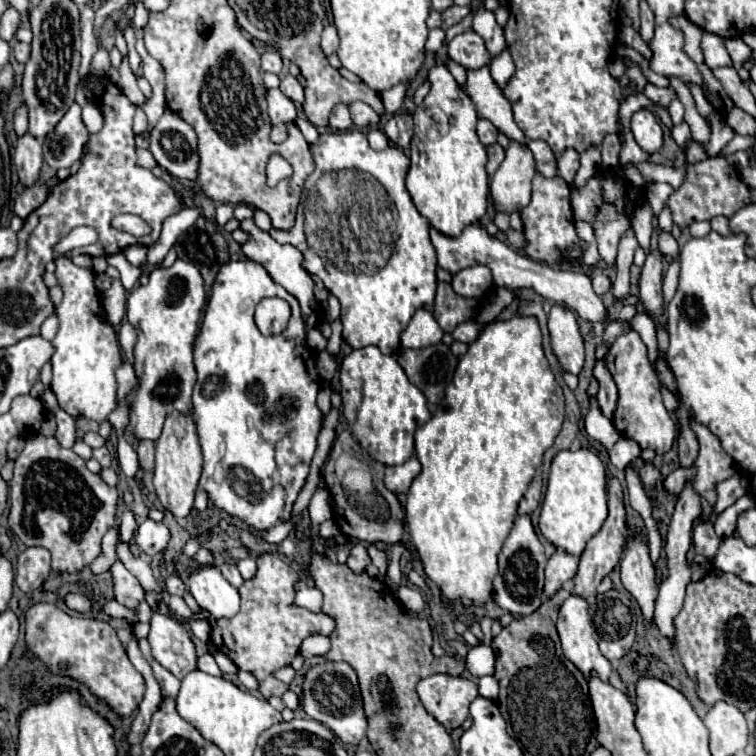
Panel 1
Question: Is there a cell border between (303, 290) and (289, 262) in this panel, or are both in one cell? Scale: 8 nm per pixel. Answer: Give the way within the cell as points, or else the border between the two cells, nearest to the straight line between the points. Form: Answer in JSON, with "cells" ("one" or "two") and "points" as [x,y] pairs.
{"cells":"one","points":[[292,276]]}

